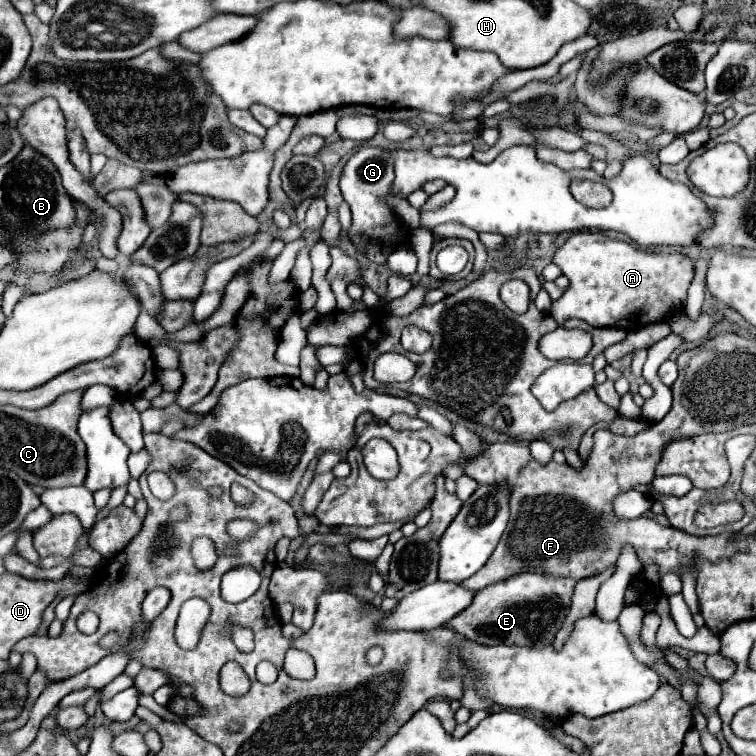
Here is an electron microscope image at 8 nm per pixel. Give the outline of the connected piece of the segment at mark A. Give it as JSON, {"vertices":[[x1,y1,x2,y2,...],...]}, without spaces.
{"vertices":[[594,231,574,233,556,251,554,263,570,279,568,291,552,301,550,307,550,315,560,325,568,319,582,319,592,327,620,327,624,331,634,331,682,309,686,291,692,283,692,261,688,257,680,253,646,253,630,243]]}

